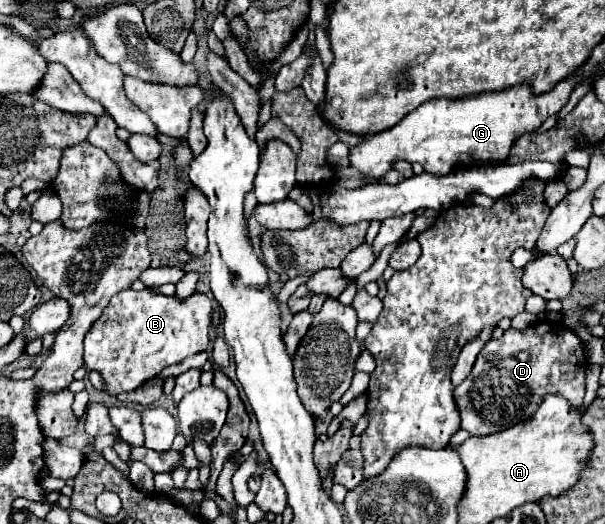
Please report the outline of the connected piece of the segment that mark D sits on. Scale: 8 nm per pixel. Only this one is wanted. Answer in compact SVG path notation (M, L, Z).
M539 321L535 325L529 325L523 331L507 329L503 333L503 337L491 339L481 349L471 375L453 393L457 409L461 413L461 429L465 429L477 437L485 437L485 435L509 429L509 427L517 425L519 421L525 421L527 417L531 417L547 393L567 397L571 401L571 405L583 405L585 369L587 369L585 347L583 347L581 339L577 337L577 333L571 331L569 327L565 327L561 323L553 325L549 321Z

